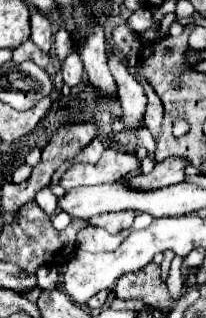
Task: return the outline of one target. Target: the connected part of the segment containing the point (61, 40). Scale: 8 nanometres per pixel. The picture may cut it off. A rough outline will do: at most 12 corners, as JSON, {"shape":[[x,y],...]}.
{"shape":[[66,29],[54,35],[54,53],[64,59],[72,53],[72,35]]}

